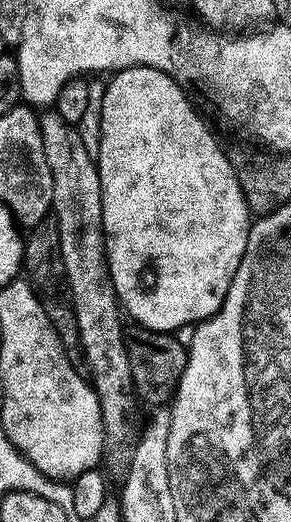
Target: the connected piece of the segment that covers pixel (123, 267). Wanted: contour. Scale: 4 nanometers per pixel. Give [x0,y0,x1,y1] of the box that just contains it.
[95,66,251,334]

